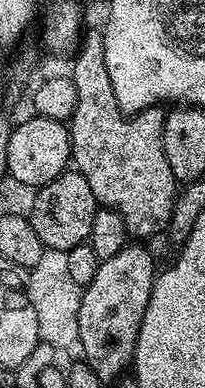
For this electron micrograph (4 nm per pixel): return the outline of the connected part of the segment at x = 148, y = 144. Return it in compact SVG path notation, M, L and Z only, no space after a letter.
M95 30L82 37L74 53L69 77L77 86L77 110L73 110L69 121L71 133L71 160L74 171L79 172L89 182L96 205L112 208L127 227L128 237L155 236L171 223L173 206L177 195L177 181L173 170L169 170L169 158L165 158L163 131L167 112L162 107L147 108L144 112L128 114L121 110L109 82L109 70L105 70L105 46L102 31Z

